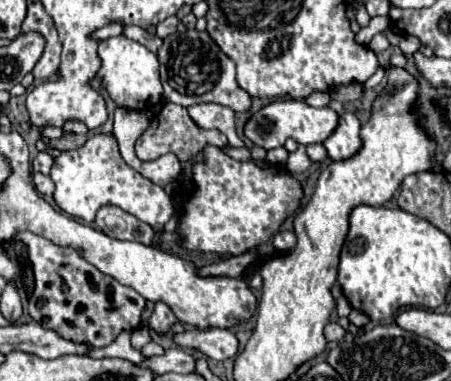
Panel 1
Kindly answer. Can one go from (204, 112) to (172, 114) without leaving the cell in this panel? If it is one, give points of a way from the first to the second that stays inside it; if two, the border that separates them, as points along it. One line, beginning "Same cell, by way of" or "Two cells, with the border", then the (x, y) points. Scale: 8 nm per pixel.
Two cells, with the border (188, 108), (191, 119), (201, 129), (218, 129), (222, 131), (228, 137), (230, 146)

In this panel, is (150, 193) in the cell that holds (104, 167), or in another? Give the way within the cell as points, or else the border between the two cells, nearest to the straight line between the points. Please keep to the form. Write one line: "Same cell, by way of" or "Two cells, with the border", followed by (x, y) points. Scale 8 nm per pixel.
Same cell, by way of (128, 178)

